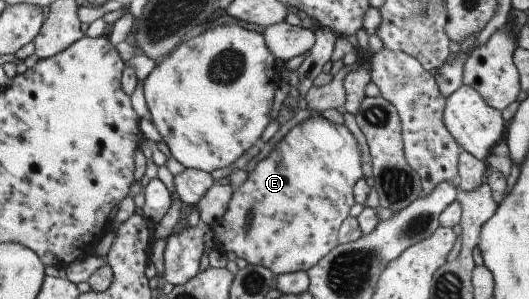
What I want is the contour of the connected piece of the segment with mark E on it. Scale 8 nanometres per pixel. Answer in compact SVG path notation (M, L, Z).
M322 115L297 124L253 172L248 172L247 181L234 188L225 216L211 226L218 247L225 254L233 252L248 264L269 268L275 275L308 272L339 244L339 228L356 204L354 186L363 177L361 154L355 136L345 124L333 124Z

